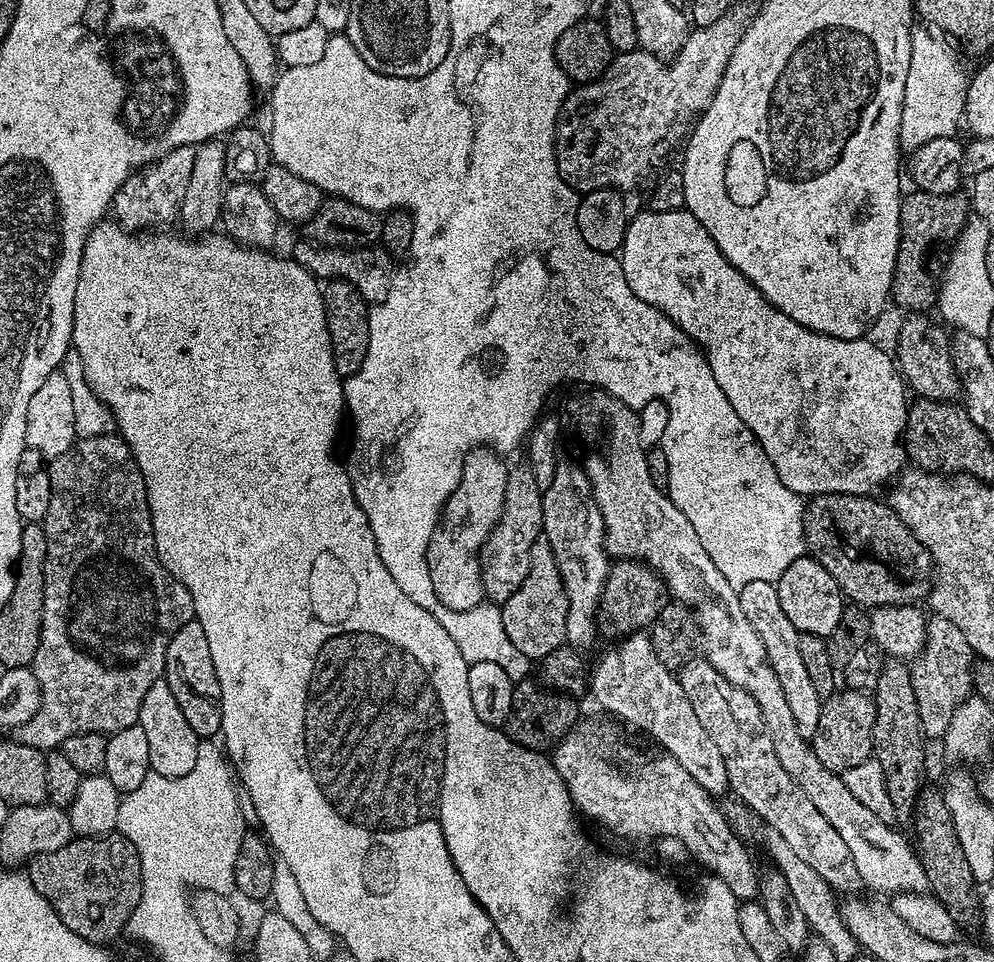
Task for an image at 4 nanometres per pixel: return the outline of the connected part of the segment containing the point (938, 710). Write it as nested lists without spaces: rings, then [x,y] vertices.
[[[933,613],[928,619],[927,626],[927,642],[924,645],[923,651],[911,661],[909,672],[911,674],[911,685],[914,686],[914,694],[918,701],[918,714],[921,723],[921,731],[927,739],[941,739],[944,732],[950,724],[952,714],[957,706],[964,698],[971,694],[972,685],[972,670],[974,665],[974,653],[972,647],[966,641],[962,630],[954,625],[954,622],[947,621],[941,615]]]

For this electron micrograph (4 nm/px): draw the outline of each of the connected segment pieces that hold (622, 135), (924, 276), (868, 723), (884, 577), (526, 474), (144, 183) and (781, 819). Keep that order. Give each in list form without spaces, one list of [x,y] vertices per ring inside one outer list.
[[[733,3],[718,22],[705,28],[693,27],[680,51],[667,62],[643,50],[621,52],[613,55],[612,64],[599,80],[573,87],[556,119],[556,165],[562,182],[578,194],[603,188],[625,190],[634,187],[647,174],[656,156],[656,147],[675,130],[680,115],[695,117],[710,106],[722,82],[722,74],[726,74],[730,54],[734,46],[738,46],[753,15],[754,8],[750,5]]]
[[[912,190],[900,201],[900,245],[896,269],[892,279],[891,301],[906,312],[928,312],[937,305],[938,284],[932,281],[932,272],[928,269],[928,251],[935,240],[955,241],[970,219],[970,200],[959,191],[948,196],[932,196],[930,193]]]
[[[838,690],[827,697],[820,706],[818,726],[810,736],[818,762],[837,774],[850,770],[850,766],[858,766],[858,762],[866,762],[872,756],[875,717],[876,701],[867,691]]]
[[[818,494],[804,505],[804,542],[807,551],[838,582],[853,605],[865,610],[895,604],[916,604],[932,587],[932,556],[914,538],[898,514],[871,495]]]
[[[527,463],[512,464],[506,478],[506,494],[502,514],[480,545],[480,573],[484,583],[484,595],[489,601],[508,600],[520,583],[526,578],[530,566],[530,554],[536,540],[541,539],[544,530],[542,522],[542,489],[534,478]]]
[[[195,147],[175,148],[154,164],[141,167],[129,176],[128,181],[116,192],[114,201],[115,219],[124,226],[145,224],[152,230],[155,224],[168,224],[180,215],[180,203],[186,198],[186,185],[194,167]]]
[[[703,658],[691,660],[685,668],[679,669],[678,679],[686,698],[690,698],[690,706],[694,706],[694,714],[698,714],[698,722],[702,722],[706,734],[714,738],[714,746],[718,746],[718,754],[722,754],[731,795],[743,803],[749,813],[756,815],[757,812],[769,829],[779,832],[798,858],[812,866],[837,893],[859,893],[862,885],[858,866],[854,866],[846,842],[842,842],[838,830],[822,818],[818,806],[806,798],[806,790],[782,770],[766,722],[762,722],[758,702],[754,702],[746,690],[726,682]]]

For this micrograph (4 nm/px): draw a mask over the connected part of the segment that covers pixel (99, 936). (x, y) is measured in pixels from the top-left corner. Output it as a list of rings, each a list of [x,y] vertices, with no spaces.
[[[119,834],[106,836],[82,836],[74,838],[66,846],[53,852],[43,852],[33,856],[26,864],[26,875],[38,890],[54,906],[58,918],[82,938],[92,944],[111,945],[112,936],[123,933],[126,928],[126,913],[135,908],[142,894],[142,866],[138,850],[130,841]]]

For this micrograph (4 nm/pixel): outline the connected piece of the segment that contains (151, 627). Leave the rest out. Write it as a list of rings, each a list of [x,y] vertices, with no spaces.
[[[107,432],[101,436],[82,436],[66,450],[66,454],[58,454],[48,464],[50,474],[50,508],[43,520],[46,534],[46,566],[44,567],[44,605],[42,606],[42,634],[38,642],[38,650],[30,665],[34,678],[38,678],[38,686],[42,694],[42,702],[38,714],[30,718],[20,728],[15,729],[14,738],[26,746],[34,746],[41,750],[59,749],[70,734],[83,732],[102,732],[111,734],[118,730],[126,730],[126,726],[134,726],[140,722],[142,698],[146,698],[146,690],[154,686],[164,675],[166,650],[170,646],[170,638],[178,634],[178,630],[186,622],[194,618],[190,590],[158,558],[158,550],[154,546],[154,526],[152,515],[148,509],[146,486],[142,478],[142,470],[138,470],[138,462],[134,462],[134,454],[128,443],[119,434]]]

